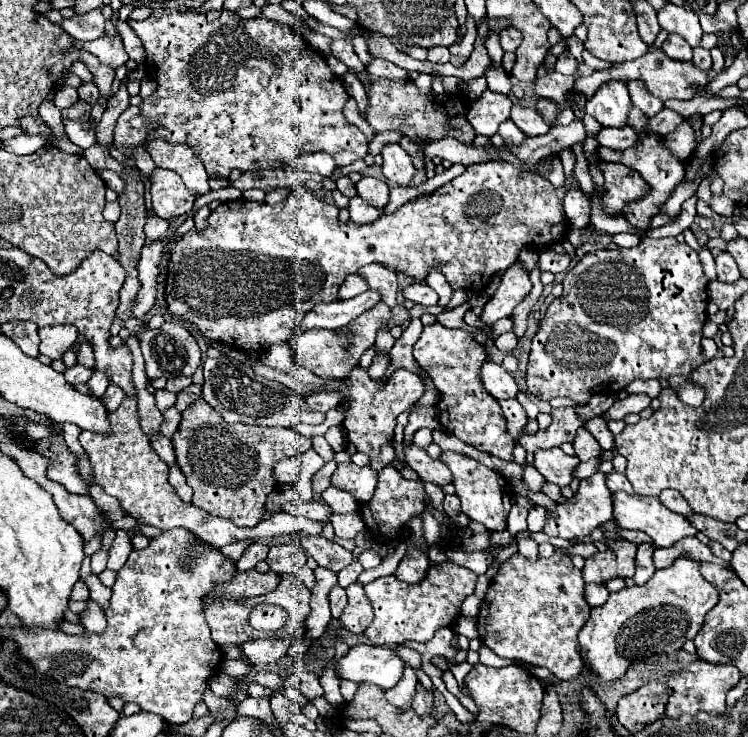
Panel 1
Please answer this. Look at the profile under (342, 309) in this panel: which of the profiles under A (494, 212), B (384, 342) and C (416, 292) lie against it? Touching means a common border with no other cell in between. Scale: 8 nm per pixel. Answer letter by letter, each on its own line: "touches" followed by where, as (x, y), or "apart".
A: touches (307, 309)
B: apart
C: apart

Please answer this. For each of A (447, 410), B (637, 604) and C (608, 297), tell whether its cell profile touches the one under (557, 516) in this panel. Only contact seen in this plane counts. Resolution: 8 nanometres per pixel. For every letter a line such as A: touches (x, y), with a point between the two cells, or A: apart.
A: apart
B: apart
C: apart

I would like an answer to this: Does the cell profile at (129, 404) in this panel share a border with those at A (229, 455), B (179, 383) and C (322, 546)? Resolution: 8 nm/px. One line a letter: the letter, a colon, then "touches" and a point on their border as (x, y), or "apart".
A: touches (222, 517)
B: apart
C: touches (306, 533)

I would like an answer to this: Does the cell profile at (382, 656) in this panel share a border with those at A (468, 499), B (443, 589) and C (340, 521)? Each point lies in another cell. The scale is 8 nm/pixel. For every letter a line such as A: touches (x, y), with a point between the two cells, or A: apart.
A: apart
B: touches (381, 645)
C: apart

